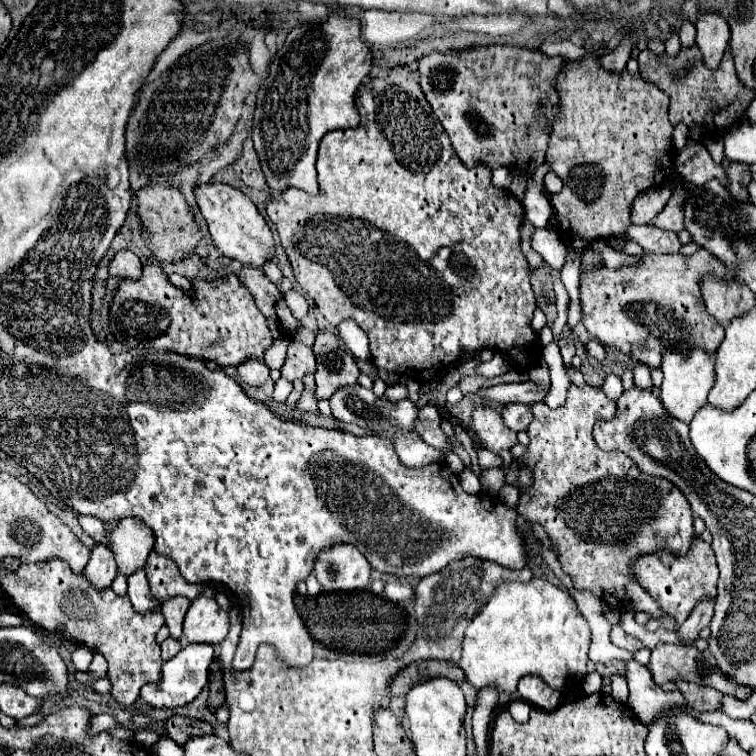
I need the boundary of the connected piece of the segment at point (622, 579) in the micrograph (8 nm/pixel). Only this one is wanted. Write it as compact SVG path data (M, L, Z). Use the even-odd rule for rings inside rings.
M572 386L564 406L552 410L544 402L530 404L534 420L528 426L528 452L524 456L526 468L532 472L532 486L520 490L518 516L540 524L552 544L554 554L570 576L572 584L580 592L592 592L596 598L606 602L610 608L626 610L630 600L626 596L626 584L634 582L632 564L644 554L656 554L660 550L684 556L694 540L692 510L682 492L664 478L648 476L638 470L634 460L622 452L602 452L592 440L592 426L596 420L608 420L614 416L616 402L608 400L600 388L584 386L582 390Z

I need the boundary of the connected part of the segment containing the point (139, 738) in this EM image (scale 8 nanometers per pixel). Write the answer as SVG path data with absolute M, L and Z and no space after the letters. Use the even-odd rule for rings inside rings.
M151 729L138 730L134 734L134 740L145 748L150 748L160 739L160 735Z

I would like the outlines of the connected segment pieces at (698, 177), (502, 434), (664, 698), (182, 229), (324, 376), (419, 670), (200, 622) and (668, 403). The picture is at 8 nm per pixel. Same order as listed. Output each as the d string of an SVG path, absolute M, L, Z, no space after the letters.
M690 138L682 150L676 152L674 158L674 172L692 184L706 184L712 178L720 178L722 184L726 184L726 176L722 166L716 166L708 154L708 150L702 144L694 144Z
M478 406L472 414L472 432L480 442L480 448L494 454L510 450L514 444L518 444L516 434L508 428L502 428L502 418L498 416L498 410L490 410L484 406Z
M636 660L626 662L624 678L628 682L630 690L630 706L638 714L642 724L648 724L648 720L658 716L658 712L670 708L670 706L686 706L686 700L680 692L664 692L660 686L654 684L650 670L642 666Z
M154 184L154 186L146 186L146 188L138 190L136 196L138 196L138 214L152 238L152 242L150 242L152 254L162 262L176 262L176 260L182 260L182 256L192 254L194 246L200 242L202 234L198 232L192 212L190 212L186 200L182 198L182 194L170 186Z
M318 332L314 342L316 354L316 398L328 400L336 390L344 386L358 386L360 370L354 362L354 356L344 348L334 332Z
M424 660L424 662L414 662L408 668L402 668L400 674L396 676L394 684L390 686L390 692L394 696L406 694L414 684L426 682L432 678L450 678L454 682L466 682L466 674L462 674L460 666L452 662L440 662L440 660Z
M200 596L192 600L184 618L184 640L220 644L228 634L228 614L214 598Z
M694 350L690 356L678 356L674 352L666 352L662 358L662 372L664 372L664 382L662 382L662 392L660 400L666 412L680 420L690 424L694 412L706 404L706 396L710 388L714 386L714 356L706 356L702 350Z

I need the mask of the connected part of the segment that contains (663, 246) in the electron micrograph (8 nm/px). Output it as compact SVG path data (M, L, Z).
M630 226L626 230L626 238L640 242L640 246L652 254L674 254L682 250L682 242L678 234L670 230L662 230L658 226L652 226L652 228L650 226Z

